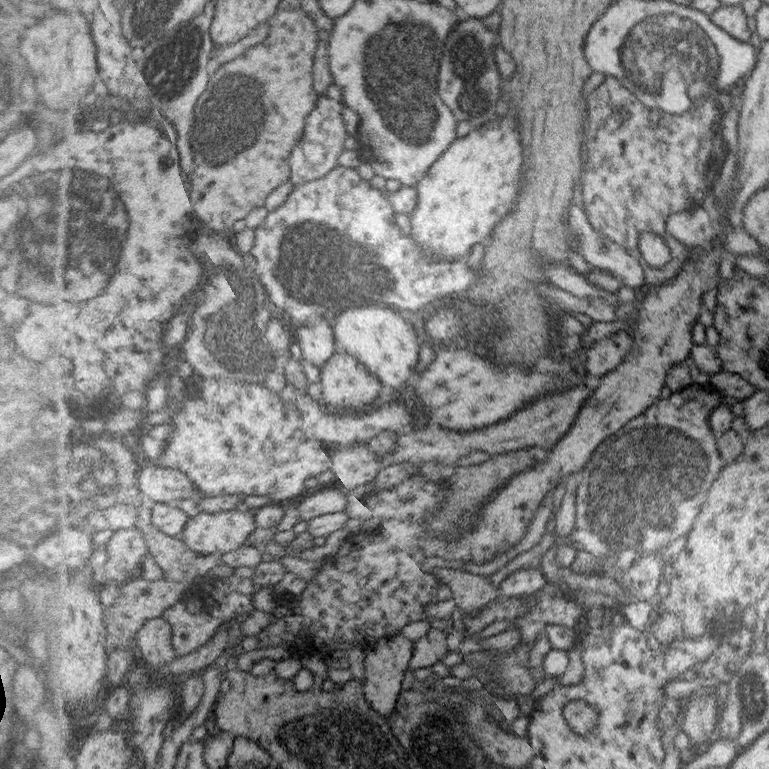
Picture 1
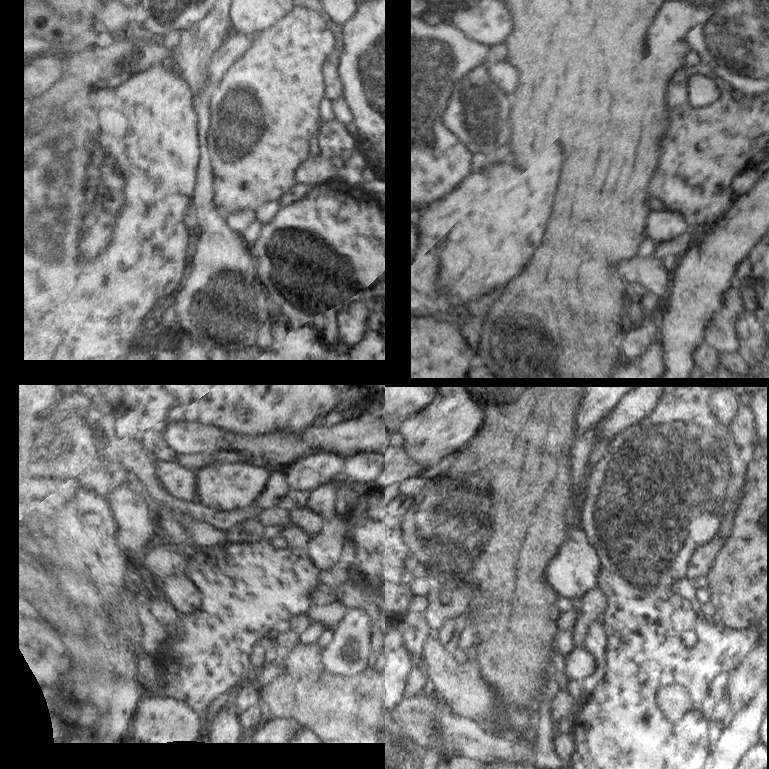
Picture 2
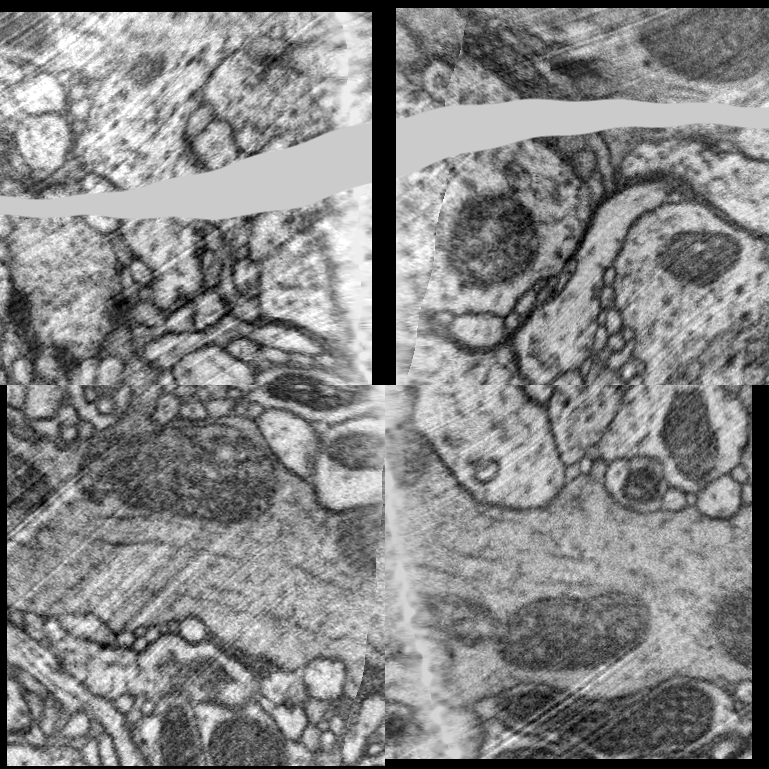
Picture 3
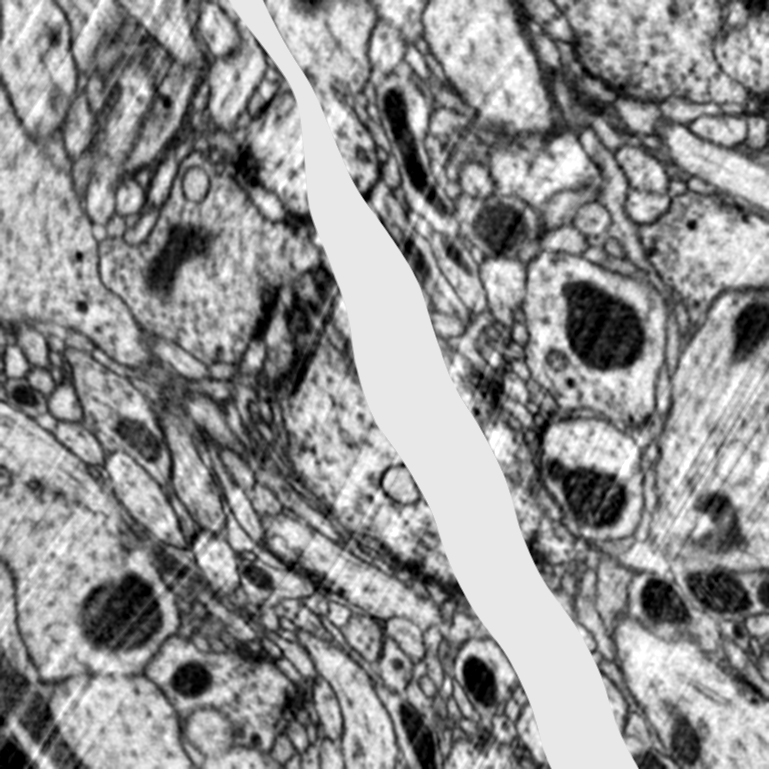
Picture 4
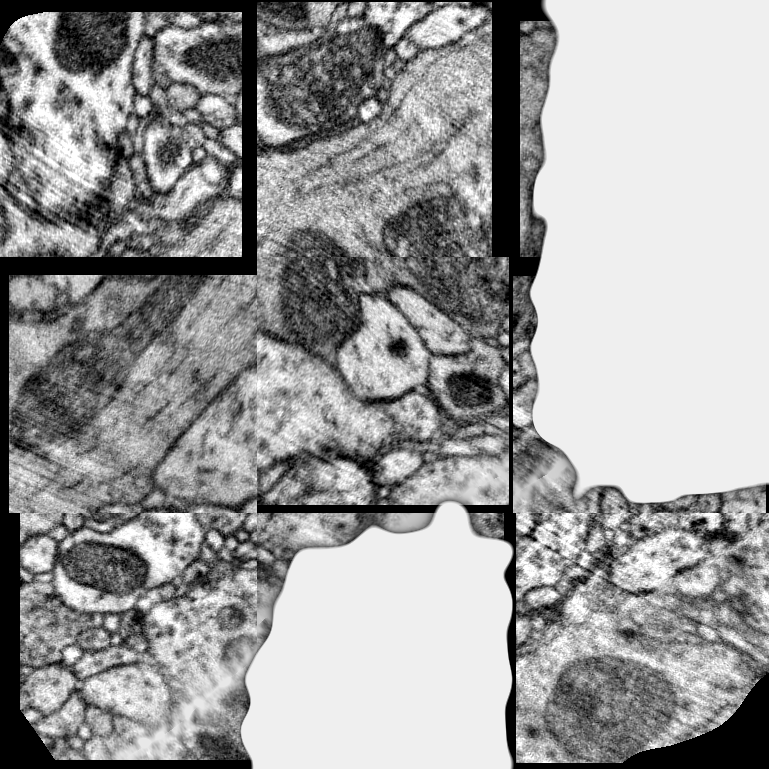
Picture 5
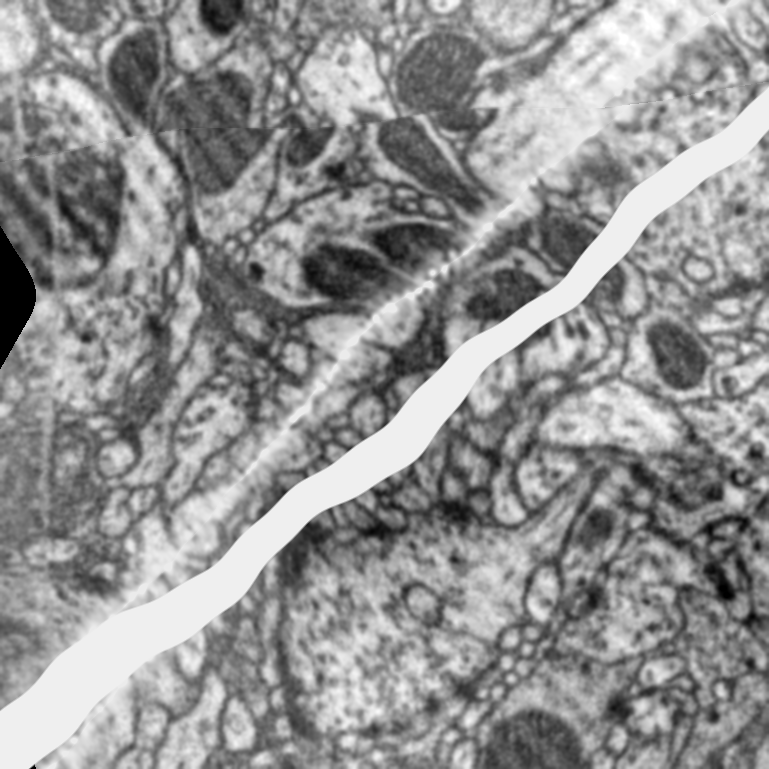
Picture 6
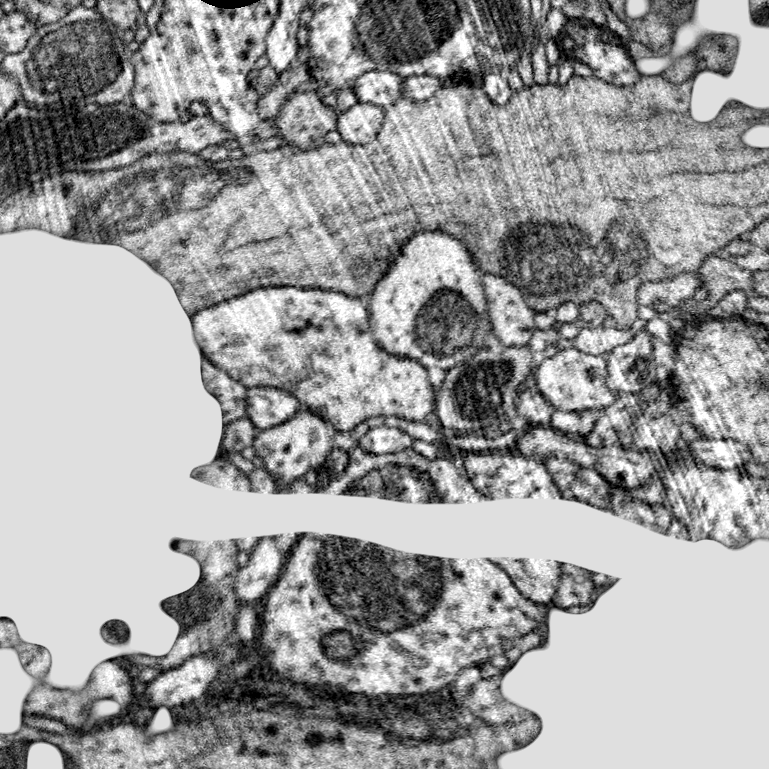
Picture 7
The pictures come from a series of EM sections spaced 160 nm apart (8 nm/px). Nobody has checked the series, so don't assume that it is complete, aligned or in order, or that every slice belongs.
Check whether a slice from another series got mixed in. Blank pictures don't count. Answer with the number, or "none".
4

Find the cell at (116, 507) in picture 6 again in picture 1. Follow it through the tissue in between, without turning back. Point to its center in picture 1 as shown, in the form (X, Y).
(128, 548)

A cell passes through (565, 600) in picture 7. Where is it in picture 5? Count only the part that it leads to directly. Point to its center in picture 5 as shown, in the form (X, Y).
(614, 511)

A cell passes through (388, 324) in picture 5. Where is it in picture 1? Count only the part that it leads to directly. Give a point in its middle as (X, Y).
(382, 341)

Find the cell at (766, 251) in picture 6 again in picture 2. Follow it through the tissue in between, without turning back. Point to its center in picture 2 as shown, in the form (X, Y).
(705, 150)

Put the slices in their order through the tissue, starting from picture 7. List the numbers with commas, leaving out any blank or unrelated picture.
7, 3, 5, 2, 1, 6

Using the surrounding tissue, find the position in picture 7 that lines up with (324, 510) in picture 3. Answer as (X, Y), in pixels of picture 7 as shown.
(437, 254)

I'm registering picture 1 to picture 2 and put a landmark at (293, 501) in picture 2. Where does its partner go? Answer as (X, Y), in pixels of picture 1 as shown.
(280, 537)

